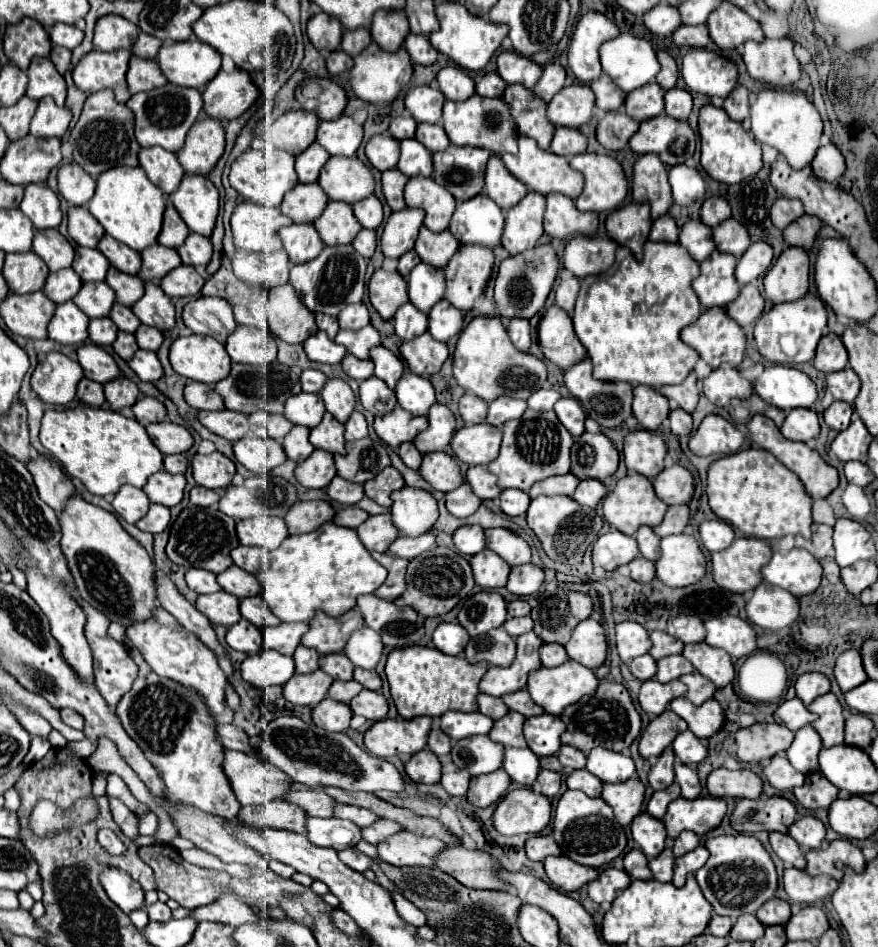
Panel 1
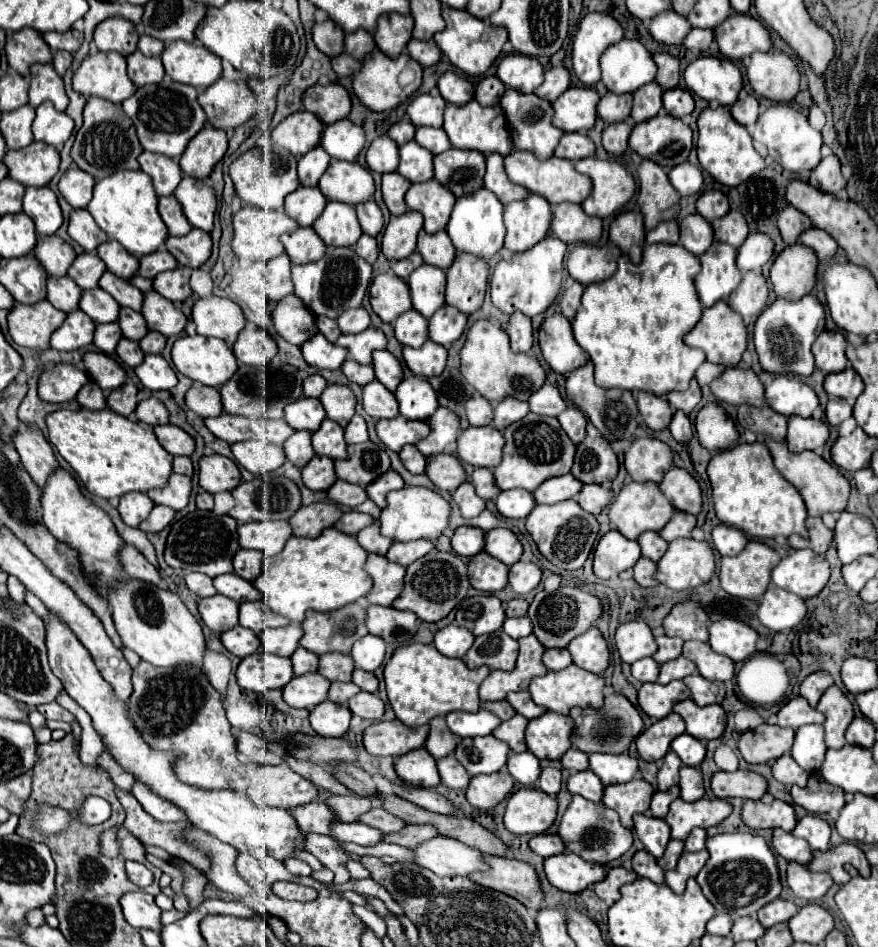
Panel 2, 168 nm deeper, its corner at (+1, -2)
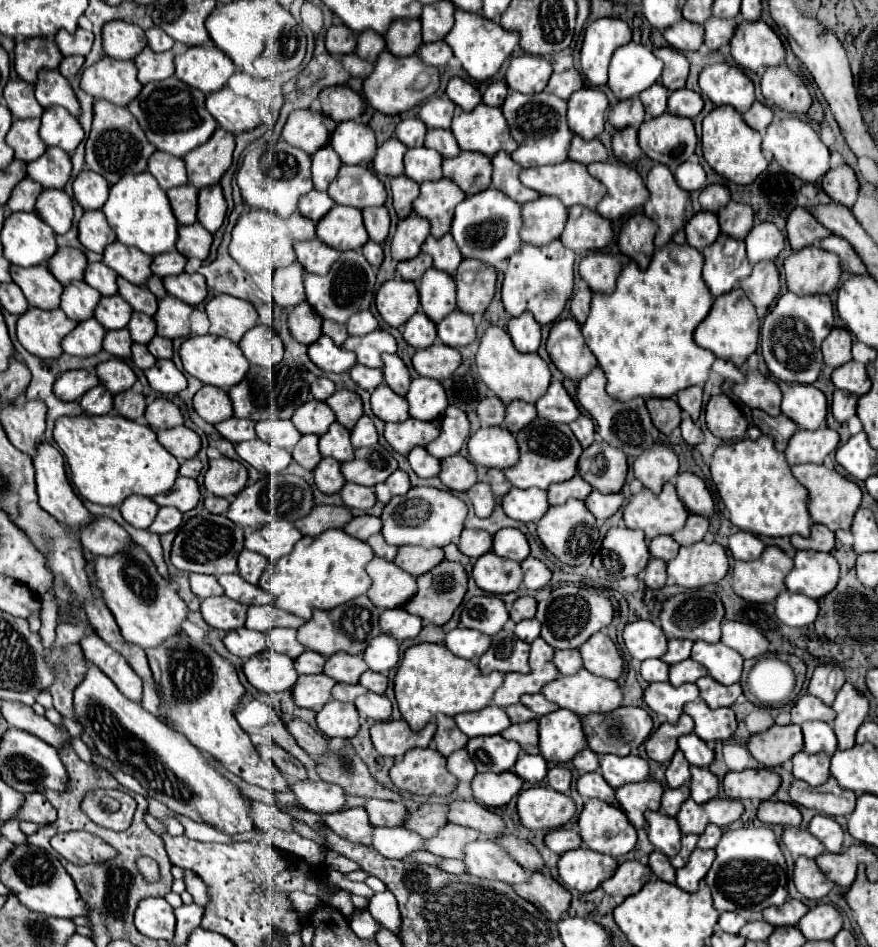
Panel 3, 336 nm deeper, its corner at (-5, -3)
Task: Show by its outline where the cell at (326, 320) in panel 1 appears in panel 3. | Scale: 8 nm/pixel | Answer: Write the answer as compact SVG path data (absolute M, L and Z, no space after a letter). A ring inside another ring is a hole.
M324 321L324 325L322 325L322 333L324 335L328 335L338 347L346 341L346 337L348 337L348 333L346 333L346 325L338 325L338 323L334 323L334 321Z

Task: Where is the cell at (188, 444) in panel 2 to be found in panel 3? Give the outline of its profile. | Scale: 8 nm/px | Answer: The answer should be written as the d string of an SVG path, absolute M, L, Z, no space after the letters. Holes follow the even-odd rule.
M180 425L180 427L172 427L172 429L160 429L158 431L158 441L164 449L168 449L180 463L186 459L196 457L196 453L200 451L200 437Z

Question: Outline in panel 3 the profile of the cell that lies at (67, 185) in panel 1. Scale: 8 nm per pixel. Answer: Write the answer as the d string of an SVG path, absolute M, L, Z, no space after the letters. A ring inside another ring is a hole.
M88 169L80 171L72 183L74 199L80 203L82 209L102 209L108 197L108 183Z

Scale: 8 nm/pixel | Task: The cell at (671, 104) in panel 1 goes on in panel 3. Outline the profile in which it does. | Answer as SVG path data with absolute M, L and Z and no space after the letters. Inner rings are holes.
M680 89L672 91L668 97L668 113L680 115L680 117L690 117L694 119L704 107L704 101L700 93L690 91L690 89Z

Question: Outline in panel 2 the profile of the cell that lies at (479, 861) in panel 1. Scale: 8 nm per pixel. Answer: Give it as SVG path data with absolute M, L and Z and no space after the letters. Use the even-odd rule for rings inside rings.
M488 856L486 860L490 870L476 872L468 876L470 880L520 900L532 912L538 912L542 908L544 892L540 886L540 878L530 864L514 858L498 858L498 856Z

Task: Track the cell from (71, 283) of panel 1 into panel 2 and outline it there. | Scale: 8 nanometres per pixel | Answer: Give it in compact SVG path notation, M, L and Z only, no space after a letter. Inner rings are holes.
M62 276L62 278L48 278L48 300L54 304L54 308L70 314L74 310L78 310L80 306L80 296L82 296L82 290L78 288L78 284L68 278L68 276Z

